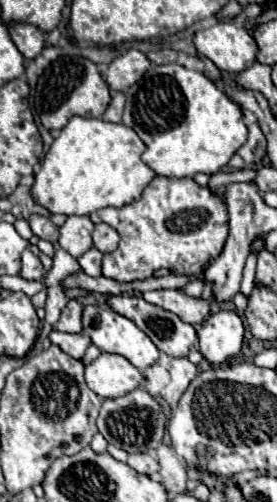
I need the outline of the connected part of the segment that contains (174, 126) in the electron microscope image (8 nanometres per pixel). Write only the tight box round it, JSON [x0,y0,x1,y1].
[123,63,247,177]

